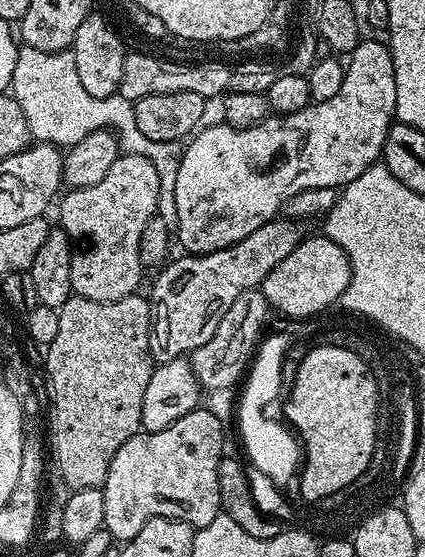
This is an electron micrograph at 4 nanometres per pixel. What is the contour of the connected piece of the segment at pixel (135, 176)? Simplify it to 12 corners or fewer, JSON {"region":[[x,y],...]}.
{"region":[[119,154],[61,196],[72,292],[120,301],[142,283],[160,177]]}

